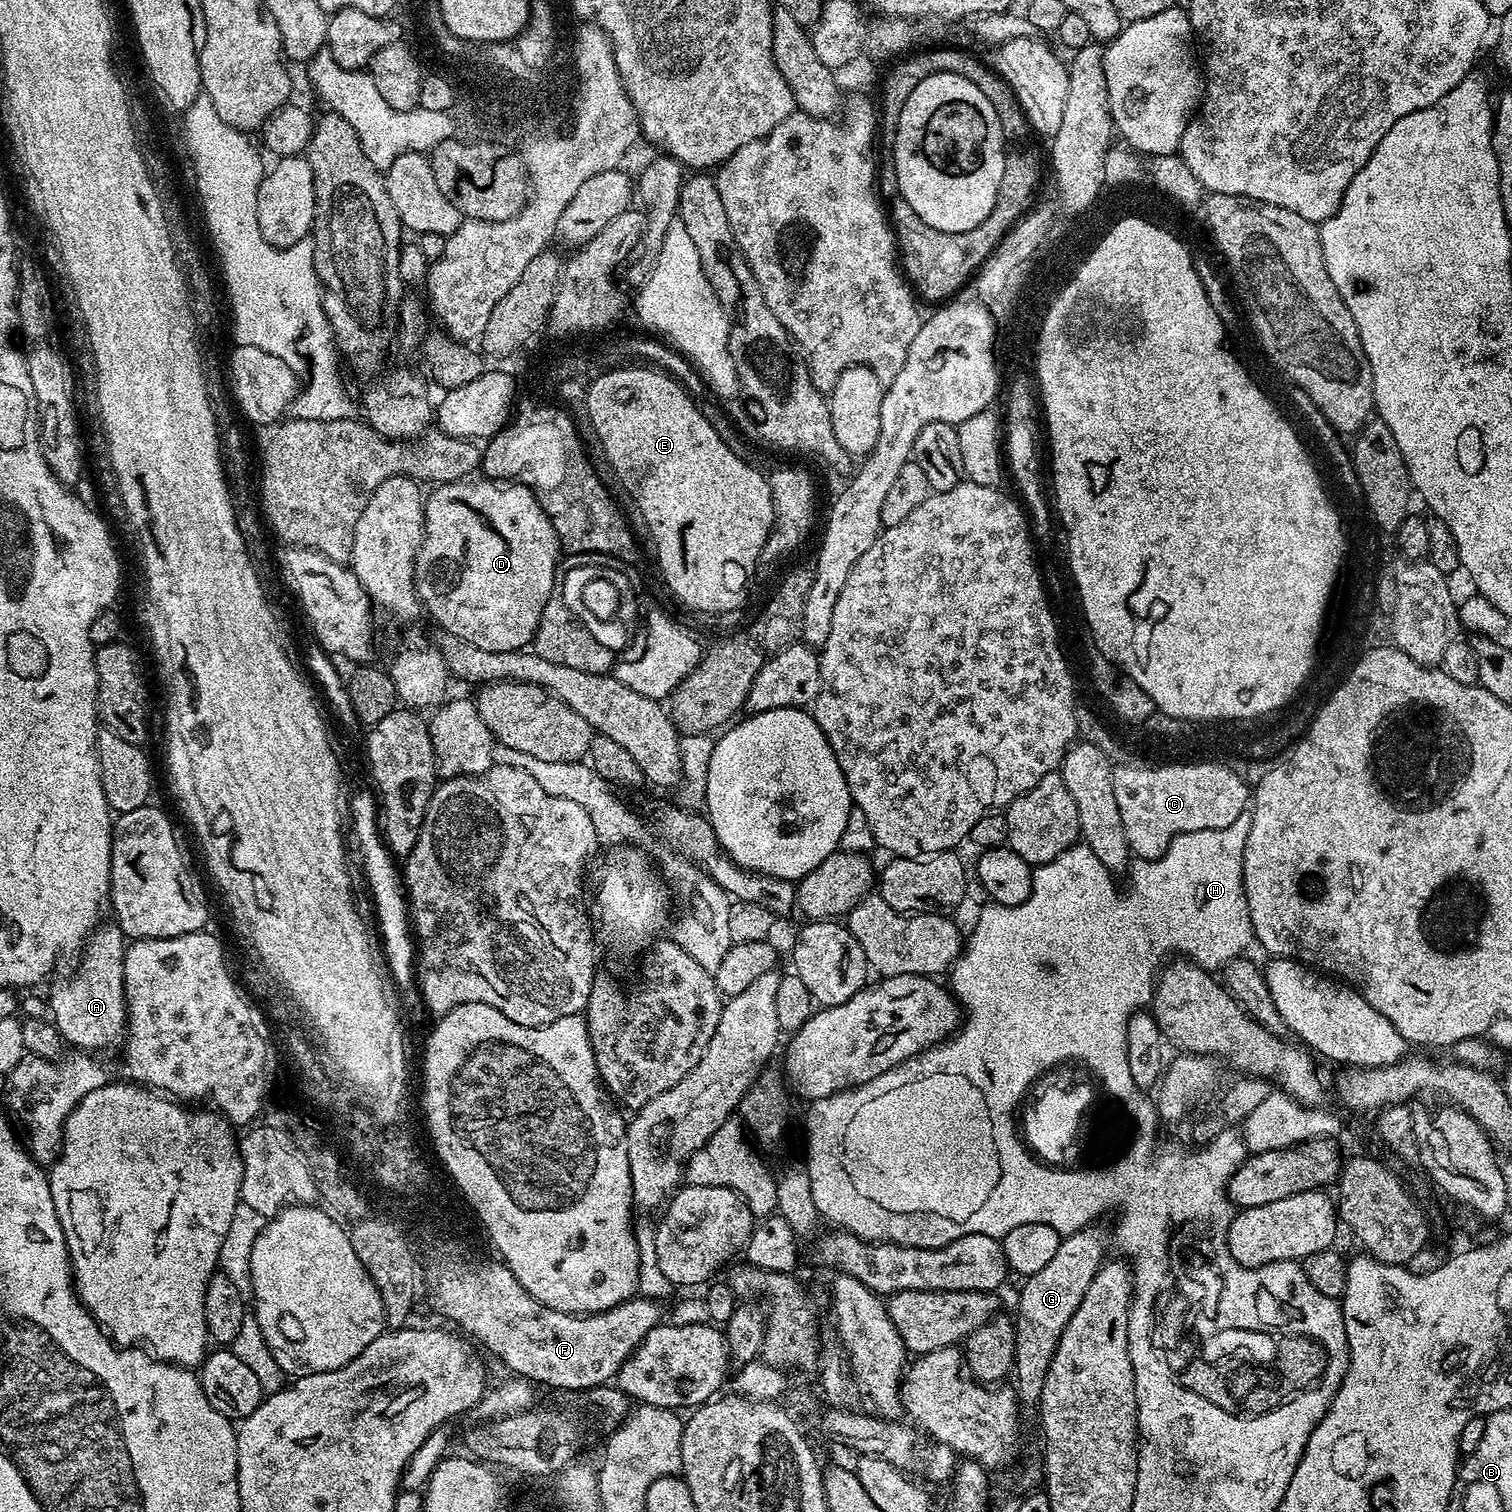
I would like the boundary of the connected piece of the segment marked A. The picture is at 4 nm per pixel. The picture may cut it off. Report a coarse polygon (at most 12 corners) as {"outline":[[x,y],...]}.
{"outline":[[93,928],[51,1023],[89,1054],[126,1040],[126,937]]}

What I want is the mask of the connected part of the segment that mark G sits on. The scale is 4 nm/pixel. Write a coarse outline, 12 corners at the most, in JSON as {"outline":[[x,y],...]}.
{"outline":[[1089,1226],[1063,1237],[1020,1292],[1014,1387],[1039,1401],[1082,1294],[1105,1263]]}

